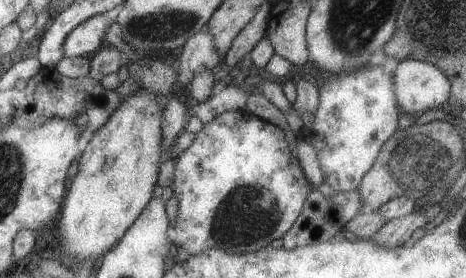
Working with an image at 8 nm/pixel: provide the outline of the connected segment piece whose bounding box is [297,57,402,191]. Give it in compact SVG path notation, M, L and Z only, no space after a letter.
M392 57L381 66L367 65L361 70L332 74L318 90L319 104L315 108L311 128L302 126L297 133L317 151L322 182L336 191L356 190L363 175L373 166L381 145L397 130L402 112L393 94L391 74L396 67Z

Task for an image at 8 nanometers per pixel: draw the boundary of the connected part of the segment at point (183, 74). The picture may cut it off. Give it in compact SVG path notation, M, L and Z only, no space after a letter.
M205 28L185 40L177 64L177 76L179 82L187 85L200 70L212 69L217 66L219 55L215 50L213 34L209 34Z

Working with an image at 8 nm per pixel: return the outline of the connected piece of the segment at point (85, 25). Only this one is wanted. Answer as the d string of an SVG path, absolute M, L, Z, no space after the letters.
M103 14L88 18L82 22L69 36L65 42L65 58L70 56L86 56L100 48L105 40L105 32L109 28L109 20L105 20Z

